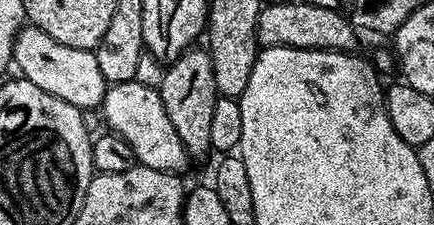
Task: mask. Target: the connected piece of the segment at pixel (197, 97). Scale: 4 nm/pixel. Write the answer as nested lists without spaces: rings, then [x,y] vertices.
[[[191,47],[176,58],[166,69],[167,73],[157,85],[164,110],[179,135],[190,160],[203,161],[212,152],[211,124],[212,112],[219,96],[215,83],[213,60],[208,50]]]

